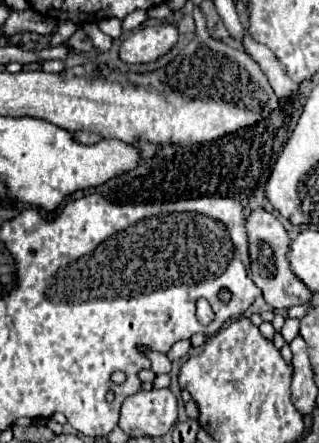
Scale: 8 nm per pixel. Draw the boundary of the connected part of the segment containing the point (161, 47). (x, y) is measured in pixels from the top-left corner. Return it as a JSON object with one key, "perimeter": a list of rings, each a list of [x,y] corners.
{"perimeter":[[[160,24],[136,30],[122,42],[120,58],[130,64],[146,64],[164,56],[178,42],[176,24]]]}

